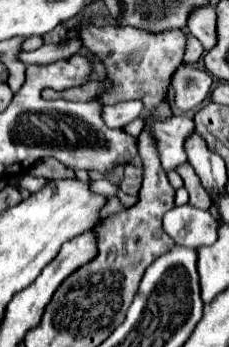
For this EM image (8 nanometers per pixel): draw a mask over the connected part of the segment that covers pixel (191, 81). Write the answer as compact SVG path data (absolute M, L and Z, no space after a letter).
M181 63L171 79L173 105L179 111L191 111L201 105L211 93L213 77L201 67L191 63Z

